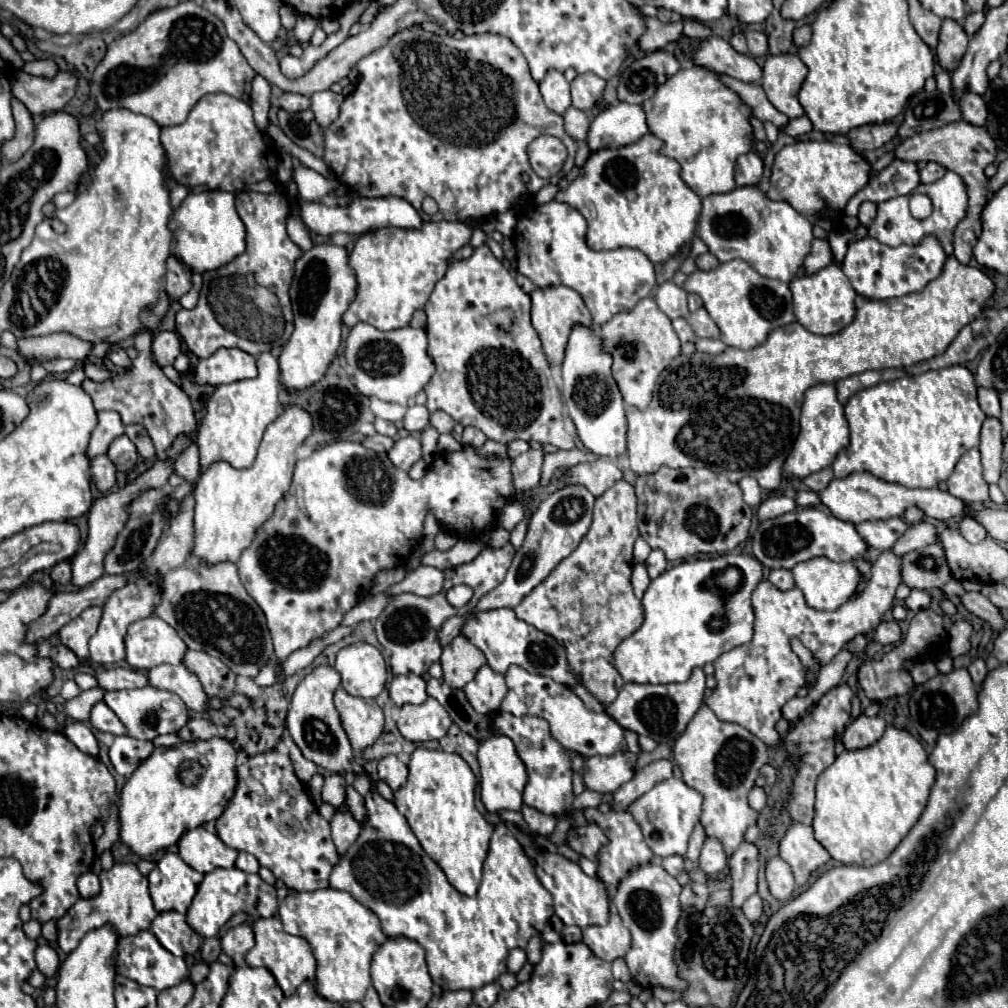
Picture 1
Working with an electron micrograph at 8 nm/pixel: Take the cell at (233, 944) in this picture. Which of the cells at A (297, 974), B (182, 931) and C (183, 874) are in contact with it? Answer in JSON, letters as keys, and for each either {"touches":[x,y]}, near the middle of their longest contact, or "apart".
{"A":{"touches":[254,942]},"B":"apart","C":"apart"}

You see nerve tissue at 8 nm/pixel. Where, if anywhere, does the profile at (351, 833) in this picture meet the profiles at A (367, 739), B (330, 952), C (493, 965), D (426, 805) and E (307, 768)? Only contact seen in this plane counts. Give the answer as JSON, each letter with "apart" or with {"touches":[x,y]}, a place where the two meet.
{"A":"apart","B":"apart","C":{"touches":[354,840]},"D":"apart","E":"apart"}

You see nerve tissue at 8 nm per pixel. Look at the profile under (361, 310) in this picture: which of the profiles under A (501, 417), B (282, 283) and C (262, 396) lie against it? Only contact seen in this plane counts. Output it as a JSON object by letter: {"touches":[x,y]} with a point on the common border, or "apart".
{"A":{"touches":[435,285]},"B":"apart","C":"apart"}

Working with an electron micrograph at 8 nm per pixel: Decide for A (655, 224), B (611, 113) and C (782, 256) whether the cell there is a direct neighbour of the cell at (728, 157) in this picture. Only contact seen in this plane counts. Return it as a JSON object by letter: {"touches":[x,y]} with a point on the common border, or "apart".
{"A":{"touches":[678,163]},"B":{"touches":[646,118]},"C":{"touches":[719,193]}}

